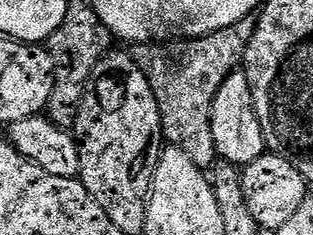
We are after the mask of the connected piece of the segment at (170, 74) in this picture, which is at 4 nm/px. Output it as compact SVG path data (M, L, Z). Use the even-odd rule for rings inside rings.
M247 18L219 32L209 32L206 36L170 38L174 40L167 44L142 42L135 47L138 49L133 49L134 59L152 86L158 112L162 115L165 139L171 145L182 148L200 169L209 169L209 164L216 160L210 117L214 95L224 78L235 71L245 57L254 26L255 21Z

